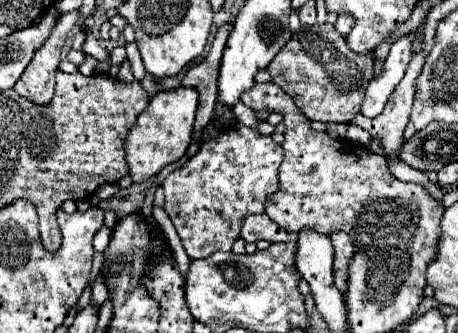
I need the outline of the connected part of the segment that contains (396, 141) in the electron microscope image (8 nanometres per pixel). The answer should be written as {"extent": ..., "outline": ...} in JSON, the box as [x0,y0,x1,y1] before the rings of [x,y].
{"extent":[353,36,425,160],"outline":[[[421,36],[415,40],[415,52],[413,52],[413,60],[409,62],[409,68],[403,76],[403,80],[397,84],[397,88],[393,90],[393,94],[389,96],[383,112],[377,116],[377,118],[365,118],[363,114],[357,114],[353,118],[353,124],[365,128],[373,140],[377,140],[383,148],[383,154],[387,158],[393,158],[393,160],[399,160],[399,154],[401,154],[401,146],[403,146],[403,132],[405,132],[405,126],[409,124],[409,114],[411,114],[411,106],[413,106],[413,94],[415,94],[415,80],[417,76],[421,74],[421,66],[425,62],[425,56],[421,54]]]}

